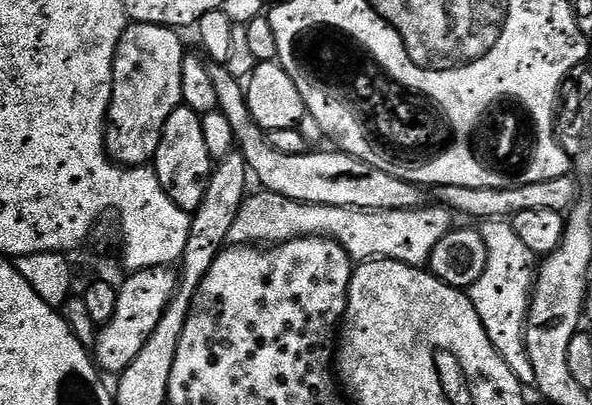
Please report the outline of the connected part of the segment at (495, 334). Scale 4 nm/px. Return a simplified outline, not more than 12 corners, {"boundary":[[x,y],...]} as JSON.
{"boundary":[[508,220],[482,221],[467,292],[495,351],[535,382],[525,320],[539,261]]}

